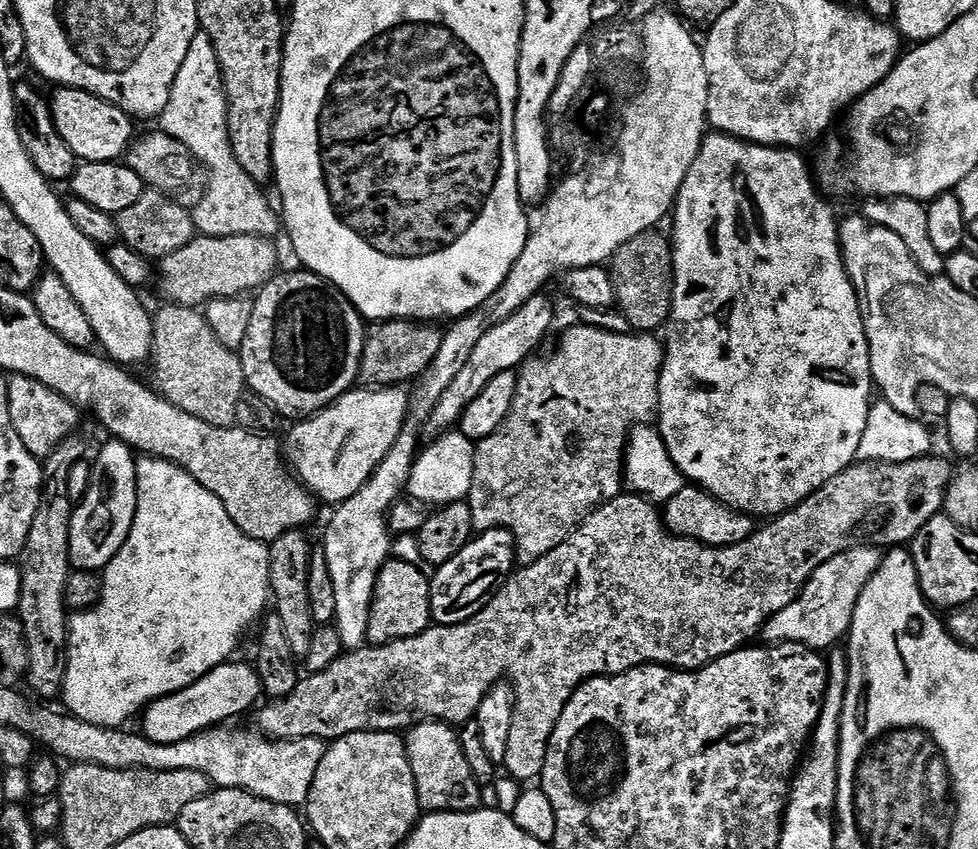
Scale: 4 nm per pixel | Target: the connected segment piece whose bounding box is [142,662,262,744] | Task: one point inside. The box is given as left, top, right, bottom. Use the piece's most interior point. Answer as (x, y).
(230, 689)

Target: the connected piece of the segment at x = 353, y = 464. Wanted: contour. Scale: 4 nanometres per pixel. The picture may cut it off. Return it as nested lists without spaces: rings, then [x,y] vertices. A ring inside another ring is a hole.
[[[403,387],[363,391],[345,392],[315,416],[293,423],[296,425],[288,432],[287,463],[296,467],[299,483],[317,501],[325,500],[331,506],[343,504],[362,490],[382,458],[386,458],[390,446],[394,446],[408,416],[410,396]]]

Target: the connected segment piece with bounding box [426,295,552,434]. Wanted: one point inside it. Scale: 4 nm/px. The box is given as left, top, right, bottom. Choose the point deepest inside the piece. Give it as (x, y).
(510, 344)

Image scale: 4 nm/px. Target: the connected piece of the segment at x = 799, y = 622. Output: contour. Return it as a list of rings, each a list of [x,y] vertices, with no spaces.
[[[876,546],[852,548],[818,566],[818,570],[814,570],[804,583],[804,589],[796,597],[796,601],[768,619],[762,629],[763,639],[768,639],[765,641],[772,646],[805,644],[813,650],[825,650],[839,640],[841,643],[848,635],[848,627],[852,625],[854,606],[858,604],[866,582],[870,582],[870,578],[878,570],[881,555],[881,549]]]

